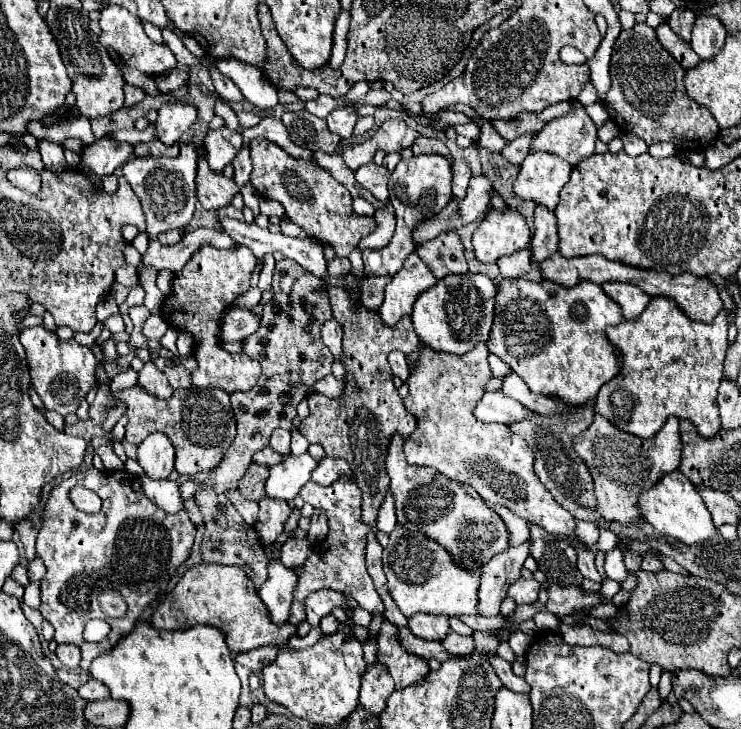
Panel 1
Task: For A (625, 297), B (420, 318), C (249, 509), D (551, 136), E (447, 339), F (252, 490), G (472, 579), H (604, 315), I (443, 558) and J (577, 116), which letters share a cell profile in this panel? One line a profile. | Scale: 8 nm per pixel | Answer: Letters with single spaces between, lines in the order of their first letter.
A
B E
C
D J
F
G I
H

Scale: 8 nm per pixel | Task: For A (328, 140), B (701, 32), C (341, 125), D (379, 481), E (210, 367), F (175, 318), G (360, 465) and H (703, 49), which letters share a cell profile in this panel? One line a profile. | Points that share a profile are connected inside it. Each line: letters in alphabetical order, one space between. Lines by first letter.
A
B H
C
D G
E F

